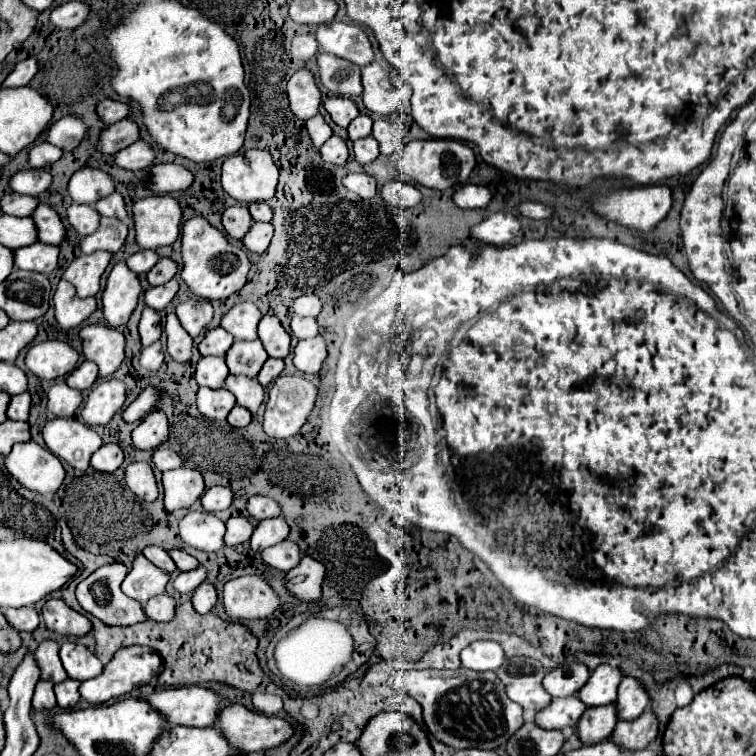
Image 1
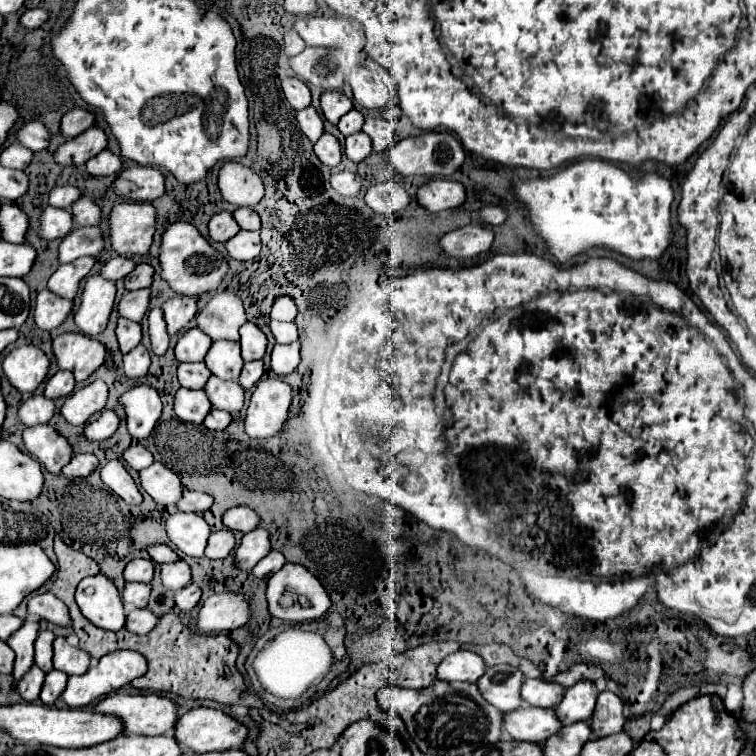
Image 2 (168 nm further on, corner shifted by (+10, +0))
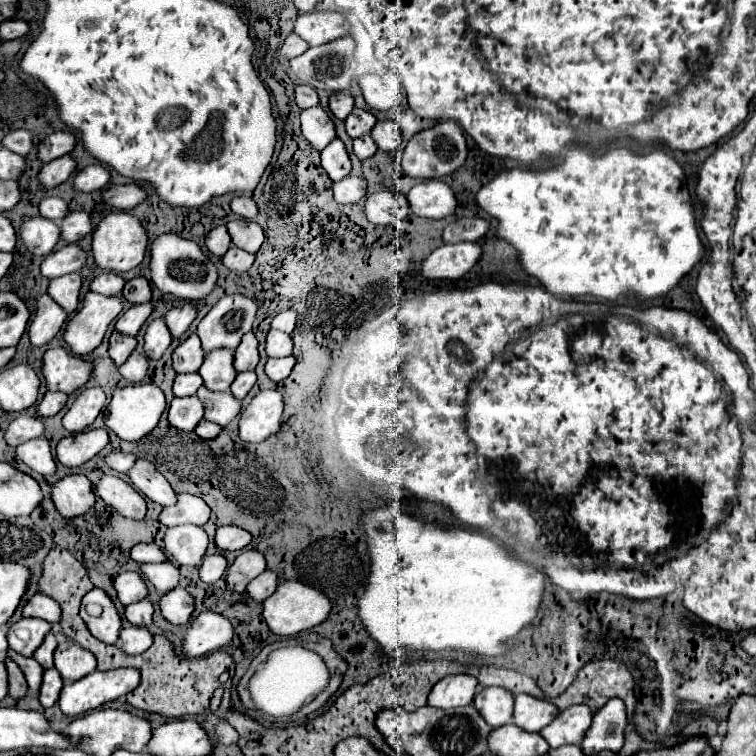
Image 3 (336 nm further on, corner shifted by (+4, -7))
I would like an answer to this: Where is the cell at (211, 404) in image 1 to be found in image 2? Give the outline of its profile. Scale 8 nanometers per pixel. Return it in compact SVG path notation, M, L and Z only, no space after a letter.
M178 388L174 394L174 414L182 422L202 424L206 414L212 410L208 396L202 390L188 390Z

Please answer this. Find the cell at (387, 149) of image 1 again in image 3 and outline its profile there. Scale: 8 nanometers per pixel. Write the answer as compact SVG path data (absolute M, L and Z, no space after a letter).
M386 119L386 121L378 121L378 125L370 131L374 143L378 145L380 151L396 151L398 145L402 143L402 135L400 135L400 129L398 129L398 123L392 121L392 119Z

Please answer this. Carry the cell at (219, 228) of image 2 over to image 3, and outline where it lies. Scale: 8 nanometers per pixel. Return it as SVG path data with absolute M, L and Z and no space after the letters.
M220 225L220 227L216 227L216 229L212 229L212 231L208 233L206 245L208 245L208 249L210 249L214 255L220 255L220 257L222 257L222 255L230 249L232 237L230 237L228 229L226 229L224 225Z

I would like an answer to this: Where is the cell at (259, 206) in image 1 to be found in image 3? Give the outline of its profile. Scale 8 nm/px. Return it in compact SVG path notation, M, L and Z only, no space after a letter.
M238 219L238 221L230 221L226 223L228 233L232 237L232 245L246 249L250 253L256 253L264 241L264 231L256 221L246 221L246 219Z

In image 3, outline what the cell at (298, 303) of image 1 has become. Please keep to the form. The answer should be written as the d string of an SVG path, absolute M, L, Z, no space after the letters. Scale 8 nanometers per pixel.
M292 309L282 311L282 313L278 313L272 319L272 329L280 329L284 333L292 333L294 331L294 325L296 325L296 313Z

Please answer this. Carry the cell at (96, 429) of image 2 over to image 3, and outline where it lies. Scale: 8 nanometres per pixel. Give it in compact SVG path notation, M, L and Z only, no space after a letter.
M90 429L84 433L76 433L70 437L64 437L56 447L56 459L58 463L66 467L78 467L86 461L90 461L96 453L100 453L110 443L108 429Z

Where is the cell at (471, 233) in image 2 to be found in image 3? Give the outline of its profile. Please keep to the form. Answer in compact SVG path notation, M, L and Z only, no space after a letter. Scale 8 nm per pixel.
M456 243L442 245L434 249L424 265L422 275L428 279L460 279L466 275L482 257L482 247L478 243Z

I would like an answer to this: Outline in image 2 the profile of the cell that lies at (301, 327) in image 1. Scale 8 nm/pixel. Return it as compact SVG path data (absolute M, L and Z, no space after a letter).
M270 322L270 330L276 338L276 344L290 344L298 340L298 328L294 322Z

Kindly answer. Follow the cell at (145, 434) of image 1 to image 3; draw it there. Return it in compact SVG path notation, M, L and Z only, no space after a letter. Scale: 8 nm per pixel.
M140 383L140 385L128 385L122 389L116 389L112 395L112 401L106 407L106 427L114 431L124 441L140 441L144 435L148 435L160 421L162 413L166 411L166 399L160 387L154 383Z

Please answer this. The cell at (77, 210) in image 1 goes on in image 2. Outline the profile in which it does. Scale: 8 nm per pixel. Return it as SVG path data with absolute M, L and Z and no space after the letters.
M46 206L40 214L38 238L42 238L42 240L64 238L72 228L74 228L74 220L72 220L72 214L68 210Z

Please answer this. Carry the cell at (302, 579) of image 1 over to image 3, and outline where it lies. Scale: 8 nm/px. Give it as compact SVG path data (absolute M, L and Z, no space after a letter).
M284 581L276 587L276 591L264 601L264 611L262 617L268 623L270 631L280 635L280 637L292 637L298 635L300 631L306 631L314 625L320 625L328 619L332 611L330 599L320 593L318 589L312 589L310 585L304 585L300 581Z

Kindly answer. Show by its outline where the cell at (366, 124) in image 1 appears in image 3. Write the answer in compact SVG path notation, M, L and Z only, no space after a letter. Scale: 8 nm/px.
M354 109L352 115L348 115L346 119L346 133L352 139L356 139L356 137L362 137L364 133L370 133L374 125L376 125L376 117L370 111Z

